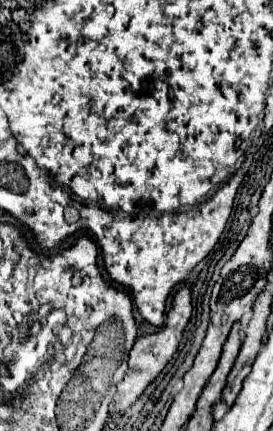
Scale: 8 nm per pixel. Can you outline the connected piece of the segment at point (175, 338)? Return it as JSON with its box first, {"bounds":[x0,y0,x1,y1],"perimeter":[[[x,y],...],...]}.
{"bounds":[110,286,192,414],"perimeter":[[[184,286],[180,288],[176,294],[174,294],[174,300],[172,300],[172,310],[166,314],[166,324],[164,328],[160,328],[158,332],[154,334],[146,334],[146,336],[140,336],[136,338],[132,350],[130,350],[130,360],[128,360],[128,366],[130,370],[126,372],[124,380],[118,384],[118,392],[116,392],[116,398],[110,406],[110,414],[118,414],[122,410],[126,410],[142,392],[144,388],[162,372],[162,368],[168,364],[168,360],[172,358],[172,354],[176,352],[178,344],[180,344],[180,338],[182,338],[182,332],[184,332],[184,326],[188,324],[190,320],[190,314],[192,314],[192,288],[190,286]]]}

